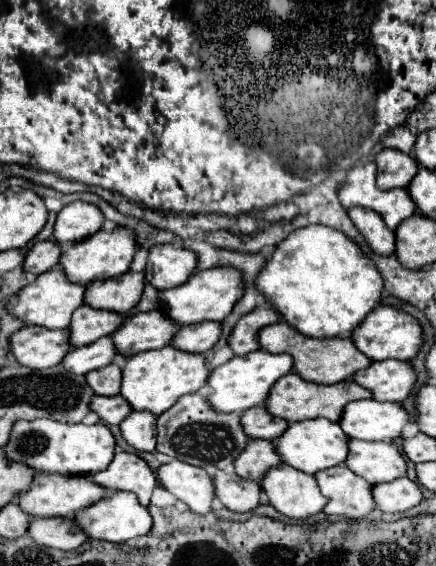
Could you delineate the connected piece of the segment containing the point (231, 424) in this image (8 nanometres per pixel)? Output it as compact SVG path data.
M186 394L170 410L158 416L156 450L200 468L226 468L248 446L250 438L240 424L240 414L218 414L204 396Z

